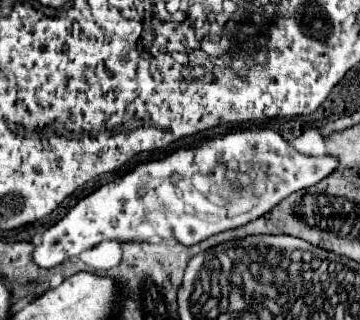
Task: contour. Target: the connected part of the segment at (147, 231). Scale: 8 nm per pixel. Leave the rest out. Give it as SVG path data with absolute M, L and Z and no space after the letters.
M270 128L255 130L237 130L211 139L201 147L187 147L177 149L171 155L145 161L137 165L127 175L99 187L85 199L81 199L59 223L49 227L43 233L43 243L35 247L33 259L39 267L55 267L85 249L99 245L101 241L115 239L115 241L151 241L153 235L157 237L173 237L181 245L195 245L211 235L241 227L261 215L265 215L271 207L275 207L281 199L289 197L295 191L313 187L321 179L329 177L339 167L339 159L333 155L309 157L293 149L279 133Z

